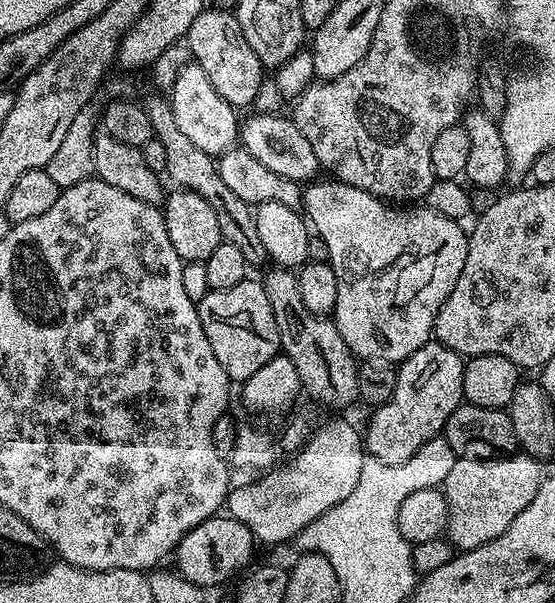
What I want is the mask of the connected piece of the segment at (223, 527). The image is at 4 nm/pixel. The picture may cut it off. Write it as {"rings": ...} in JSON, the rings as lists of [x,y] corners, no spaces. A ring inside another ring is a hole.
{"rings":[[[215,515],[192,527],[192,531],[180,539],[172,557],[178,560],[176,569],[184,580],[191,581],[193,585],[209,587],[222,585],[229,577],[237,578],[251,564],[249,561],[254,557],[254,547],[255,537],[244,523],[229,515]]]}

